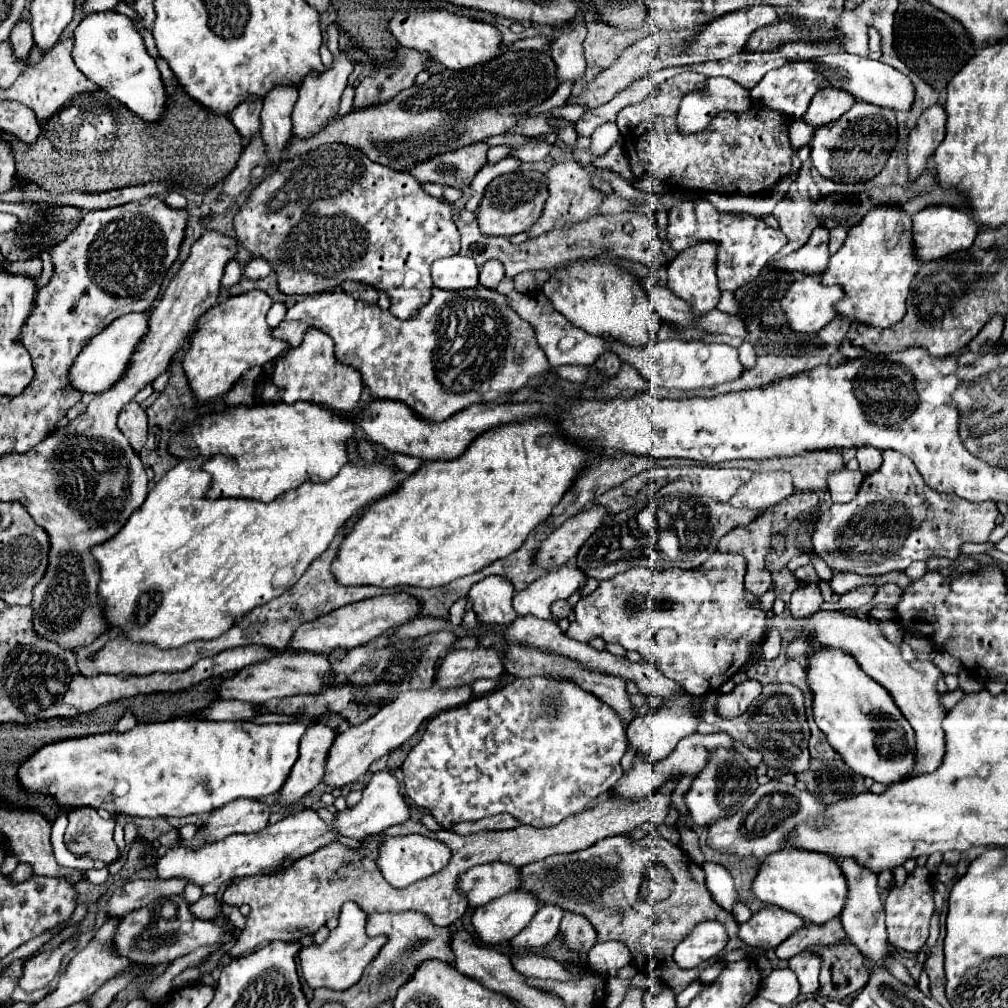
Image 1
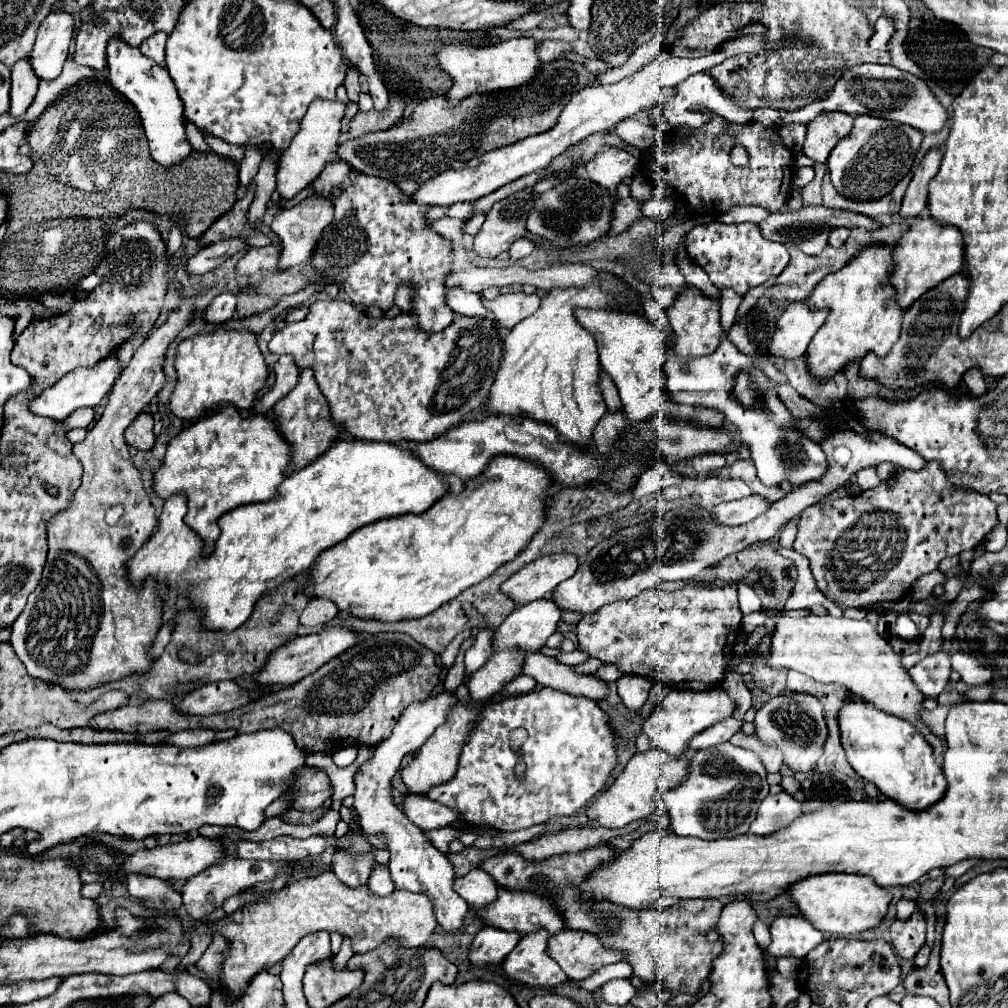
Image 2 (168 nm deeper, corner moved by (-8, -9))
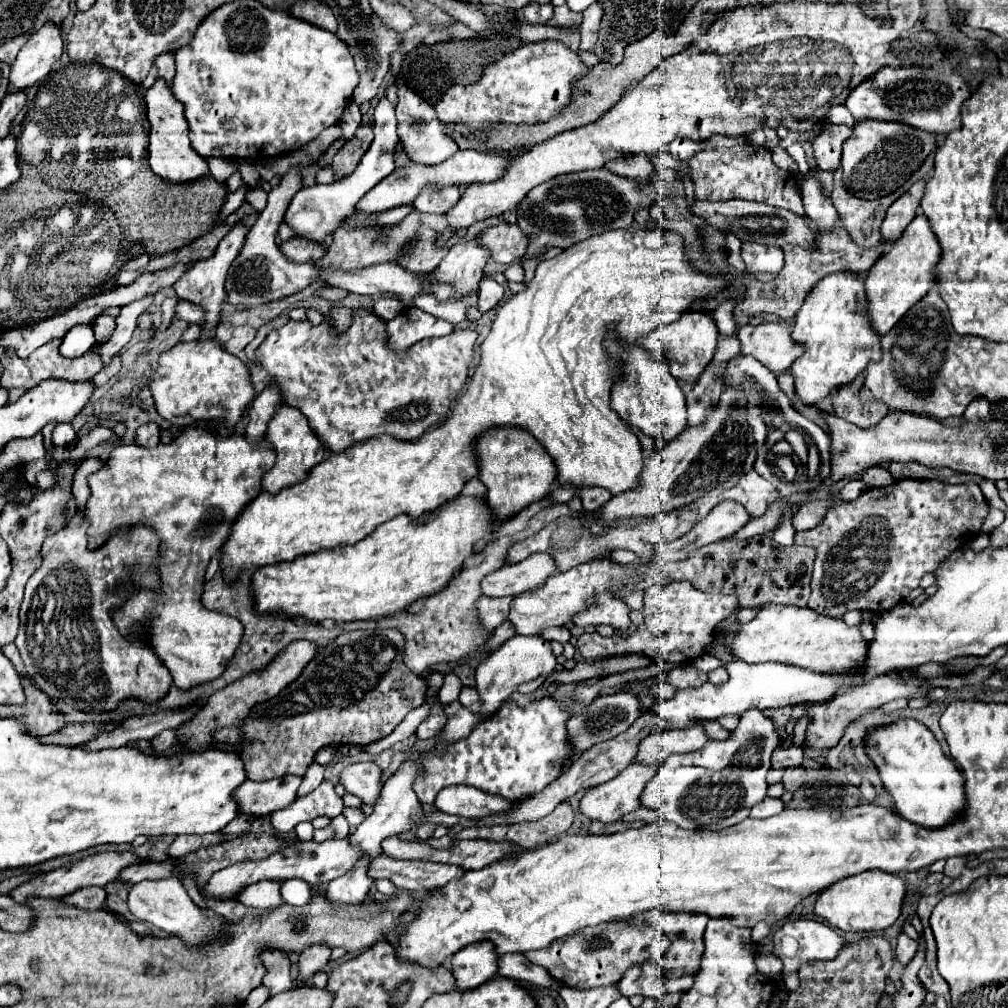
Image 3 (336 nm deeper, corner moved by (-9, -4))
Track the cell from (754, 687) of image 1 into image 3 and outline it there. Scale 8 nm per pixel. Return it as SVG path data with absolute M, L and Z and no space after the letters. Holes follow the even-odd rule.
M697 723L693 727L685 729L665 729L655 731L641 739L639 753L635 757L635 763L641 765L661 765L671 753L689 753L699 751L705 743L709 743L703 725Z

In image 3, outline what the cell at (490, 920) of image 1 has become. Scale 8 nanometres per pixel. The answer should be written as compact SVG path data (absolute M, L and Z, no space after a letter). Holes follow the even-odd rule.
M487 941L483 943L473 943L453 955L453 977L455 977L455 989L459 991L469 991L497 973L497 955L493 945Z

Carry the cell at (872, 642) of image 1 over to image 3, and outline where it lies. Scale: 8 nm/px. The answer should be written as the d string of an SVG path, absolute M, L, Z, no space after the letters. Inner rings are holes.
M765 605L755 615L755 619L735 631L731 655L745 663L777 661L811 669L815 673L839 675L861 669L867 655L867 643L861 639L859 627L849 627L843 619L819 615L809 607L801 609L791 605Z

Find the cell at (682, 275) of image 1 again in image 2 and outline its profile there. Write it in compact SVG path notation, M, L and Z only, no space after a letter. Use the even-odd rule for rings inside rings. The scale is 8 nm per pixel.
M682 286L678 290L678 296L674 298L672 308L668 308L668 318L670 318L670 326L676 334L674 352L678 356L706 356L718 348L720 336L722 336L720 302L718 300L704 296L694 286Z

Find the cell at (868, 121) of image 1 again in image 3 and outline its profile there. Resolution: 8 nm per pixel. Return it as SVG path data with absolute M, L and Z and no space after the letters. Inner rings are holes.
M863 121L863 123L855 125L853 135L843 143L841 167L843 167L845 187L853 195L873 195L873 193L889 195L891 191L899 189L923 165L923 161L935 149L937 149L937 135L933 135L929 131L921 131L921 129L909 127L905 123L895 123L895 121Z

